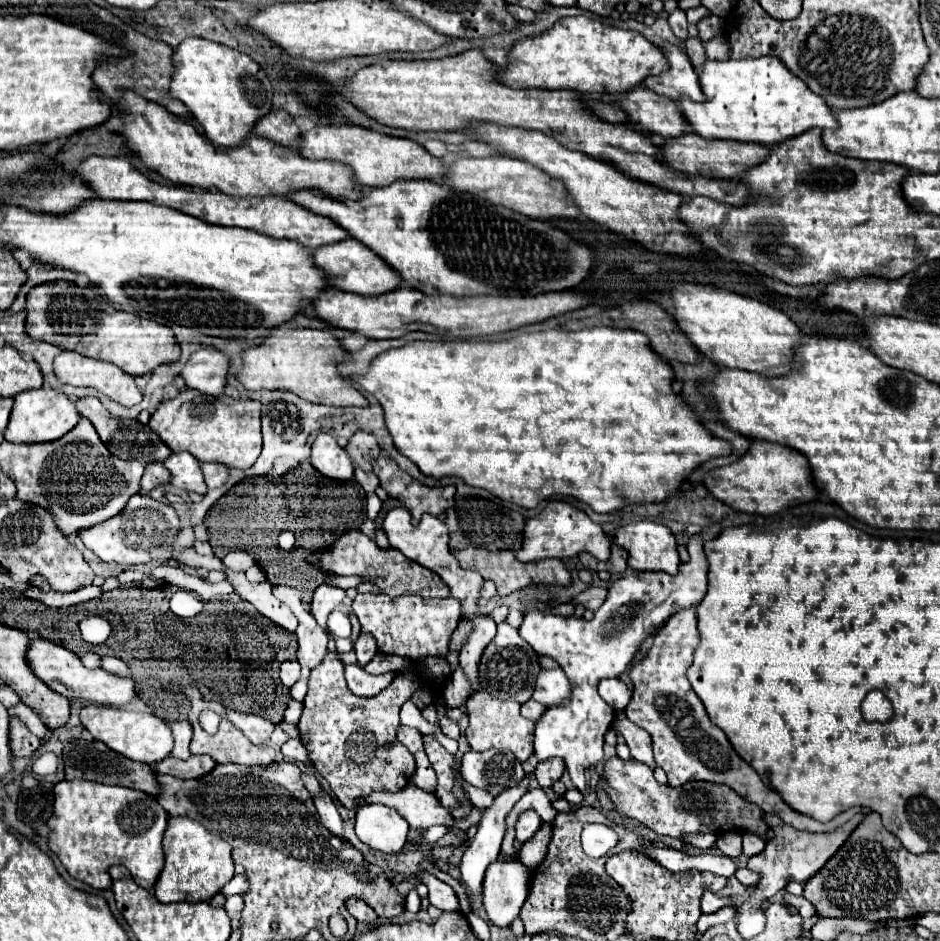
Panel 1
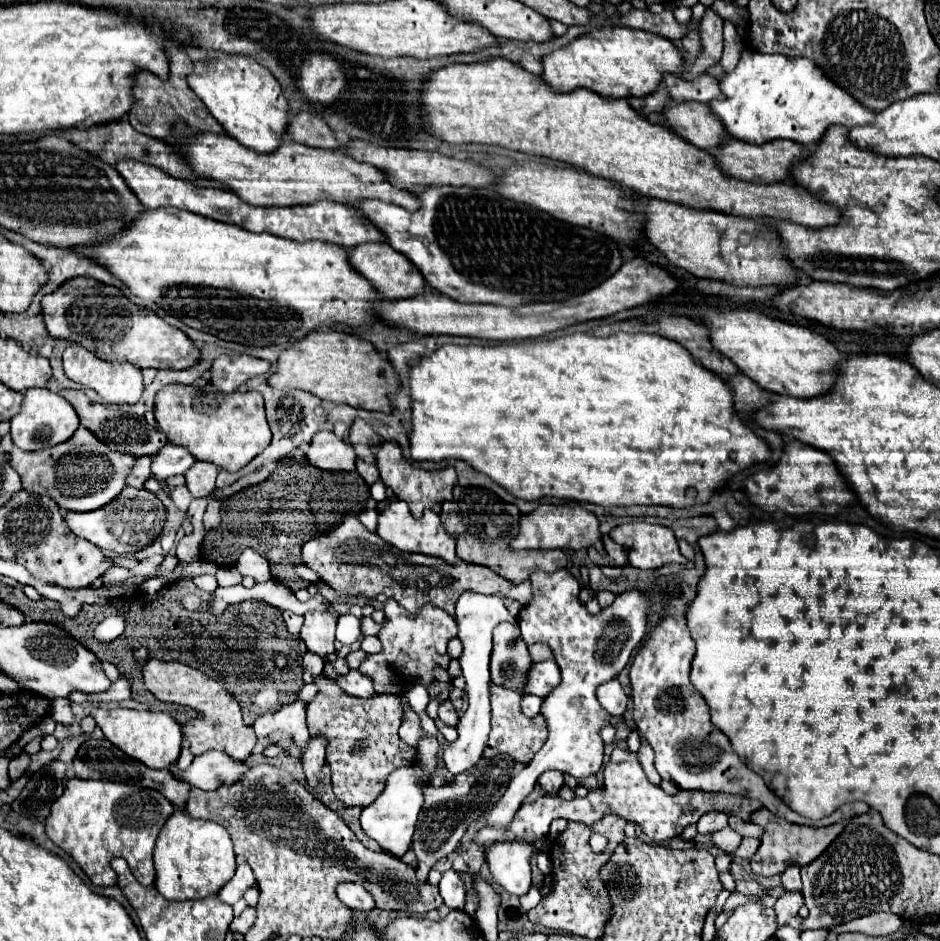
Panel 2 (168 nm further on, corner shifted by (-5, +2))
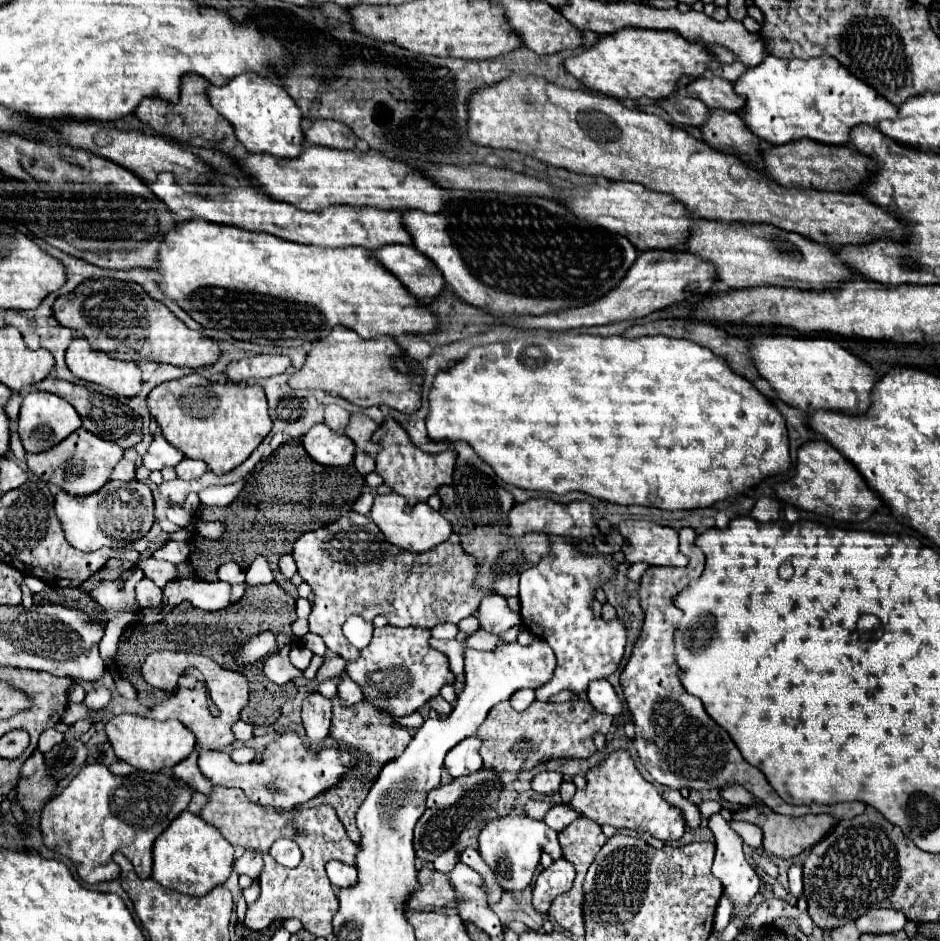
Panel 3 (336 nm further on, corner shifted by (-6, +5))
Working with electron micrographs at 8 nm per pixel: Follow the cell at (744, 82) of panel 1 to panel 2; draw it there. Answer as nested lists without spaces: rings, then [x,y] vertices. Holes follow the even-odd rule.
[[[743,51],[737,67],[719,79],[719,87],[727,93],[727,99],[711,101],[711,113],[723,123],[727,135],[751,145],[761,145],[773,139],[813,145],[829,125],[845,125],[851,129],[867,125],[875,117],[873,111],[859,107],[847,91],[839,91],[815,63],[803,57]]]

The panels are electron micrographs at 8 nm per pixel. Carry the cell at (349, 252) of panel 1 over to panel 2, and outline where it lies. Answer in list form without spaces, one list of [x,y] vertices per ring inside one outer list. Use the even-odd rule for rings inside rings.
[[[361,243],[353,249],[349,249],[349,263],[351,267],[363,275],[379,295],[383,295],[385,299],[407,299],[411,295],[419,295],[425,289],[425,281],[419,275],[419,271],[415,269],[415,265],[401,255],[399,251],[395,251],[393,247],[389,247],[389,243]]]

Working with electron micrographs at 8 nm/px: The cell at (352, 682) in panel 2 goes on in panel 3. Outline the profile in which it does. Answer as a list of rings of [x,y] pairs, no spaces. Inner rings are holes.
[[[348,676],[342,678],[342,682],[338,686],[338,696],[340,696],[340,700],[342,700],[344,706],[352,706],[352,704],[364,700],[364,696],[360,692],[360,686],[356,682],[348,680]]]

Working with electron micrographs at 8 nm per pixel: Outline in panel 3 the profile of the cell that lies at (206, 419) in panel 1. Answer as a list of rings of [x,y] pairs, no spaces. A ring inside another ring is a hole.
[[[200,374],[156,386],[148,394],[148,410],[174,448],[186,458],[206,462],[214,474],[226,474],[240,466],[272,428],[266,394],[258,384],[218,384]]]

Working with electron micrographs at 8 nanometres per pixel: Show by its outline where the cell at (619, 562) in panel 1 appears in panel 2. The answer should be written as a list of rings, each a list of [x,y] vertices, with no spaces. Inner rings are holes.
[[[603,535],[603,543],[605,543],[605,551],[609,555],[609,565],[625,567],[627,565],[627,551],[621,545],[617,545],[609,535]]]

